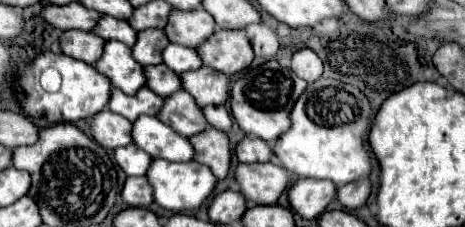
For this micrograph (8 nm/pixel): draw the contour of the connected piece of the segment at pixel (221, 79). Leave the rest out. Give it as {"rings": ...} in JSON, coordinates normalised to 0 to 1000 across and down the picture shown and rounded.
{"rings":[[[434,291],[426,308],[413,308],[413,317],[396,317],[387,326],[391,344],[391,388],[400,405],[409,405],[426,467],[447,467],[447,458],[486,458],[495,414],[490,414],[490,335],[469,317],[469,308],[456,308],[447,291]]]}

